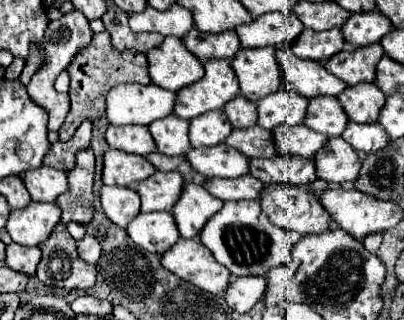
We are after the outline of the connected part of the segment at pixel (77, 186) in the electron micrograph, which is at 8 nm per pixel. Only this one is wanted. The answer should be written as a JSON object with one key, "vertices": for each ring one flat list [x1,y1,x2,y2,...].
{"vertices":[[82,150,76,154,76,166,68,172,70,190,64,192,56,204,62,210,62,224,78,222,88,224,94,218,94,154,92,150]]}

